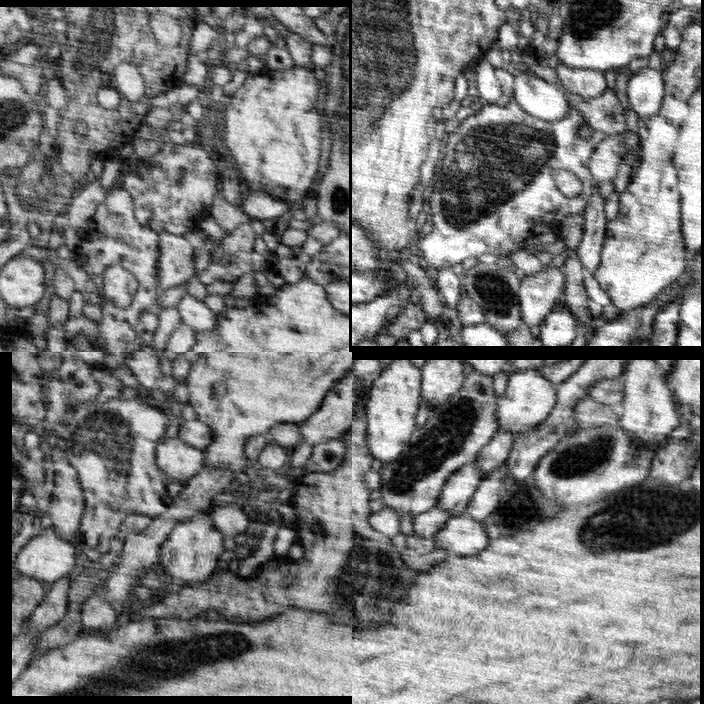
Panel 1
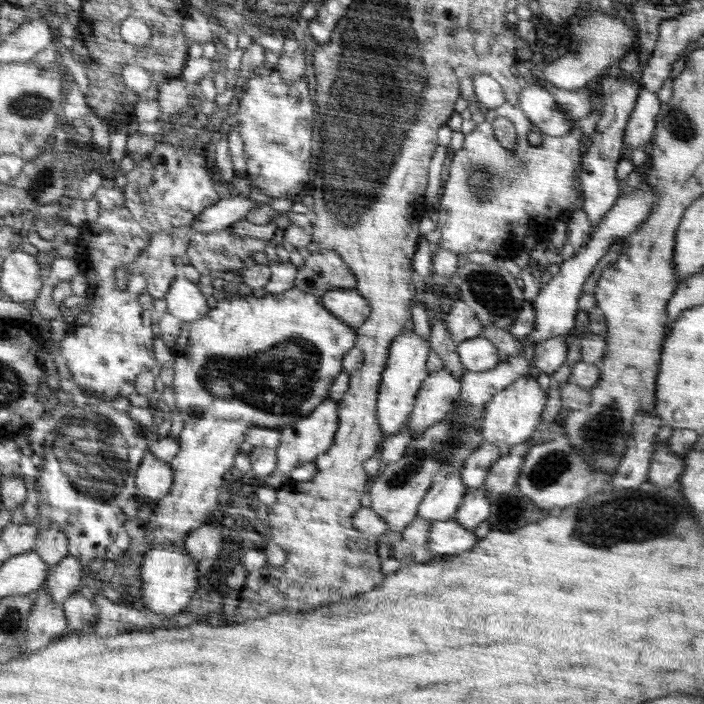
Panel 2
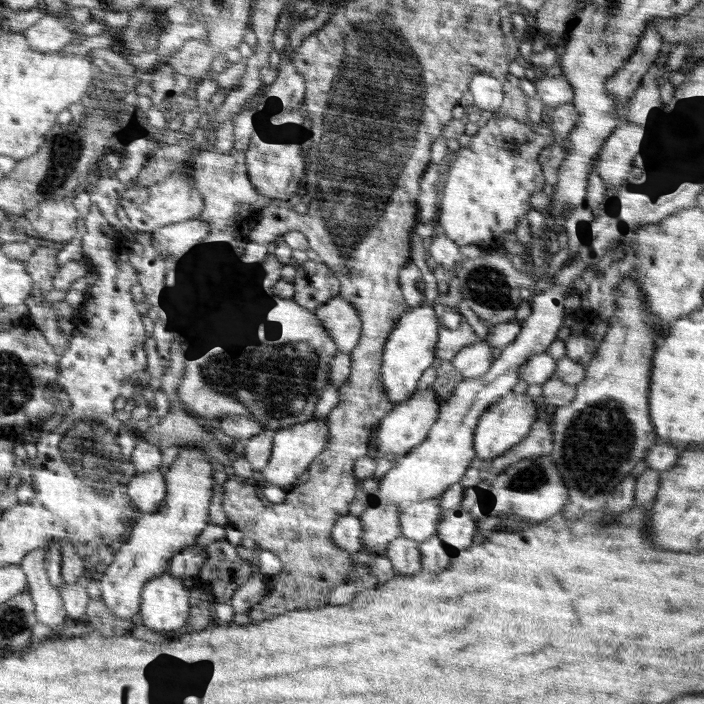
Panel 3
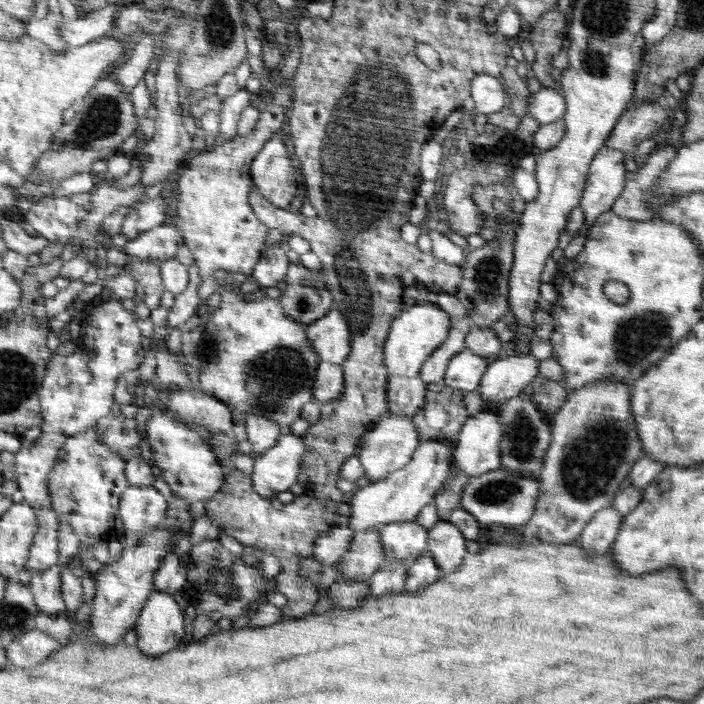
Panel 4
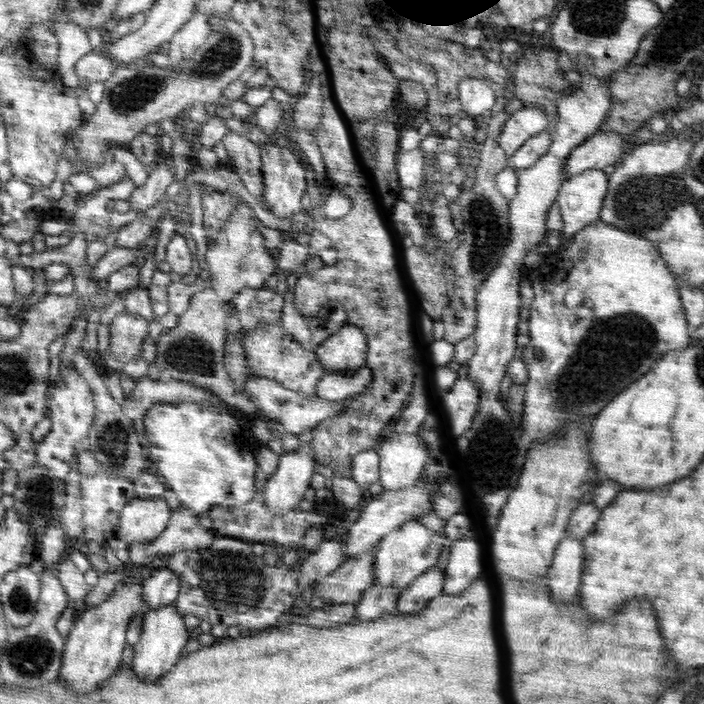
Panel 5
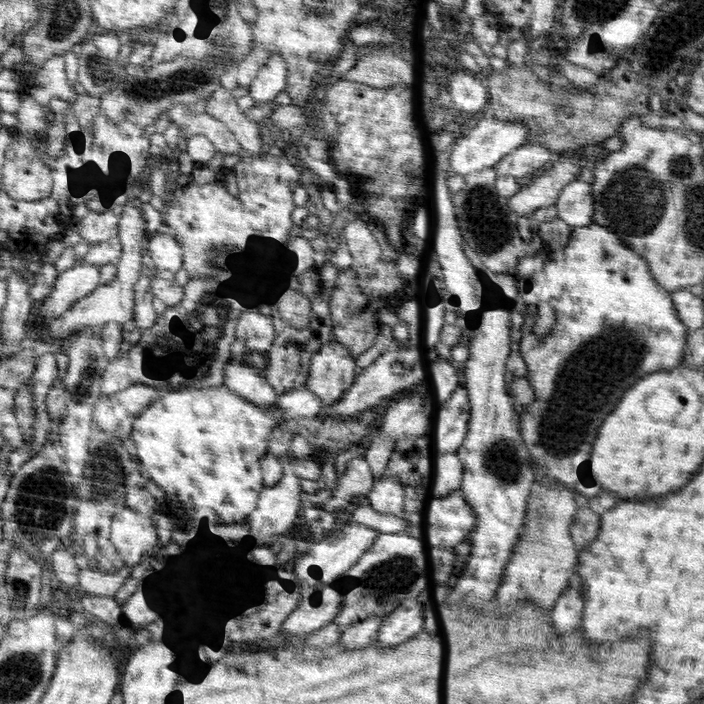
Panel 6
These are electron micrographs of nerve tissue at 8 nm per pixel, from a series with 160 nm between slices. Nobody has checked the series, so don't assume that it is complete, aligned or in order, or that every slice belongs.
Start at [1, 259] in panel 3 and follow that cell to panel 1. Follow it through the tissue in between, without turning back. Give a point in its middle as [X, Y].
[23, 283]

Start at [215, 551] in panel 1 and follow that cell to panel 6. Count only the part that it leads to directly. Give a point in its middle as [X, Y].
[149, 681]

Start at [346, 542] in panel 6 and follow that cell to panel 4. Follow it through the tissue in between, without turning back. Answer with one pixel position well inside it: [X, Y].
[400, 498]

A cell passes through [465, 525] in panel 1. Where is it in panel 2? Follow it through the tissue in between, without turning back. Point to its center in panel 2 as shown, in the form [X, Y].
[446, 538]

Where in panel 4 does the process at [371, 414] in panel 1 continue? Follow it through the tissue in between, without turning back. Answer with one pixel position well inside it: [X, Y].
[418, 331]

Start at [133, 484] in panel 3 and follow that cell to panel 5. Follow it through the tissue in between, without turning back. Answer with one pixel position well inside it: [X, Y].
[144, 519]

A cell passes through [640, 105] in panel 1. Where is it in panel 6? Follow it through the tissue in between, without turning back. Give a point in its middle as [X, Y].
[574, 205]

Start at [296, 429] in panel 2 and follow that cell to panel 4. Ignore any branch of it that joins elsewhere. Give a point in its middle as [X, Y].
[277, 471]

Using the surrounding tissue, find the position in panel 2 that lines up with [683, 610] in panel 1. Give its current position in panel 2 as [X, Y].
[688, 603]

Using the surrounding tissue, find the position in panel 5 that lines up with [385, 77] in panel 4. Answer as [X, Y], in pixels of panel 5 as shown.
[371, 81]

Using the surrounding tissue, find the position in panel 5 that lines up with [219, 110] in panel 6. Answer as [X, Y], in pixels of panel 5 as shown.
[225, 107]

